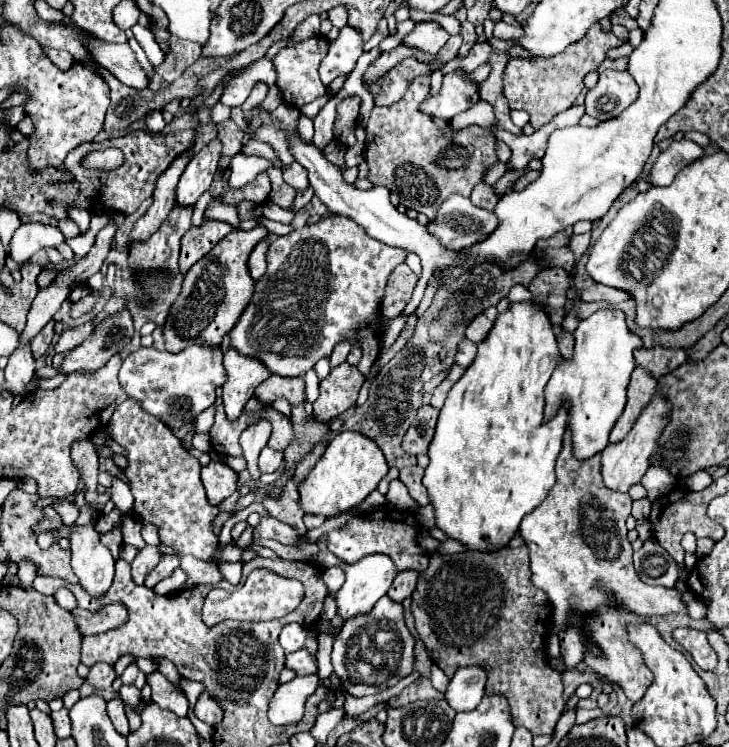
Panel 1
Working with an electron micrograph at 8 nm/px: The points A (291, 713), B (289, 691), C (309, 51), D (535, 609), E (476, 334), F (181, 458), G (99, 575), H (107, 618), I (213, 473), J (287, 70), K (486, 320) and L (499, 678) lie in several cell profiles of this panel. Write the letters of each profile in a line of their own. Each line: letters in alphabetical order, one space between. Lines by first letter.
A B
C J
D L
E K
F
G
H
I

